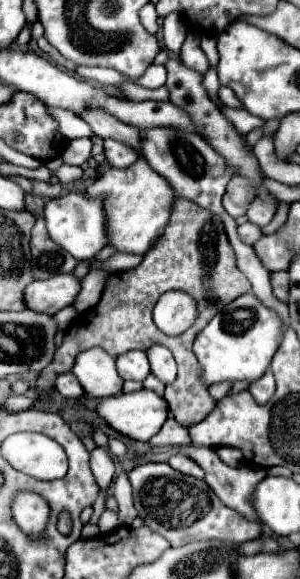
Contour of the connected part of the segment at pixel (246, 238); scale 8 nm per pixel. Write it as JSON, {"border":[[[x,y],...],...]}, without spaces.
{"border":[[[251,222],[241,224],[241,226],[237,228],[237,234],[239,234],[239,238],[241,238],[245,244],[249,244],[249,246],[253,246],[259,236],[263,236],[263,234],[261,234],[261,228],[255,226],[255,224],[251,224]]]}

